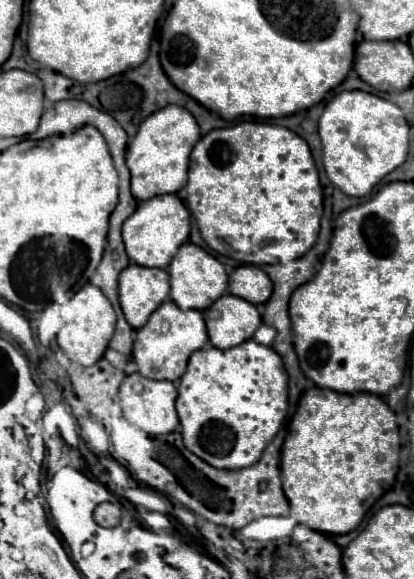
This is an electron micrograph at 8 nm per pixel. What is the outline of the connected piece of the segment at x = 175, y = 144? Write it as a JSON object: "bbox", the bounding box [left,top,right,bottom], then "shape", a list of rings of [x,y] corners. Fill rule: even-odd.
{"bbox":[127,105,199,201],"shape":[[[167,105],[165,109],[151,113],[139,125],[139,131],[127,149],[127,167],[131,171],[133,197],[139,201],[147,201],[155,195],[177,193],[187,183],[189,155],[199,137],[199,125],[187,109],[179,105]]]}

